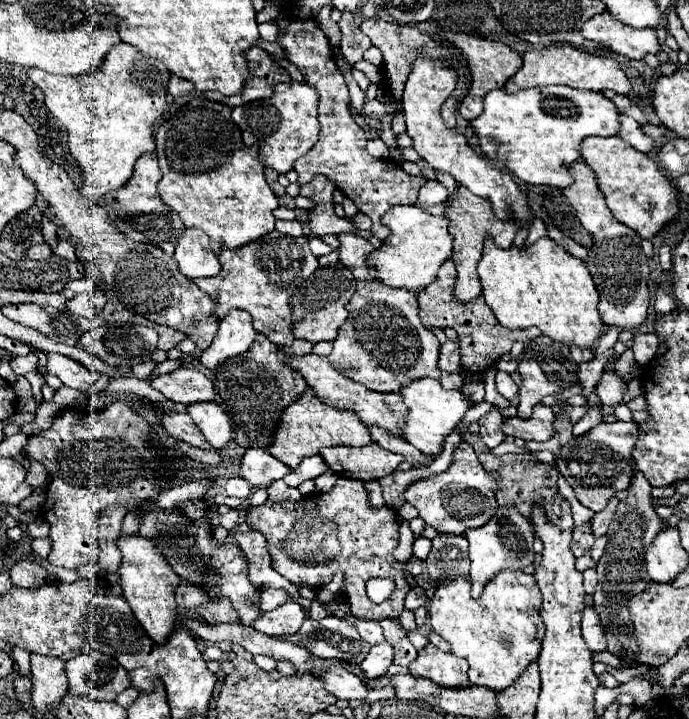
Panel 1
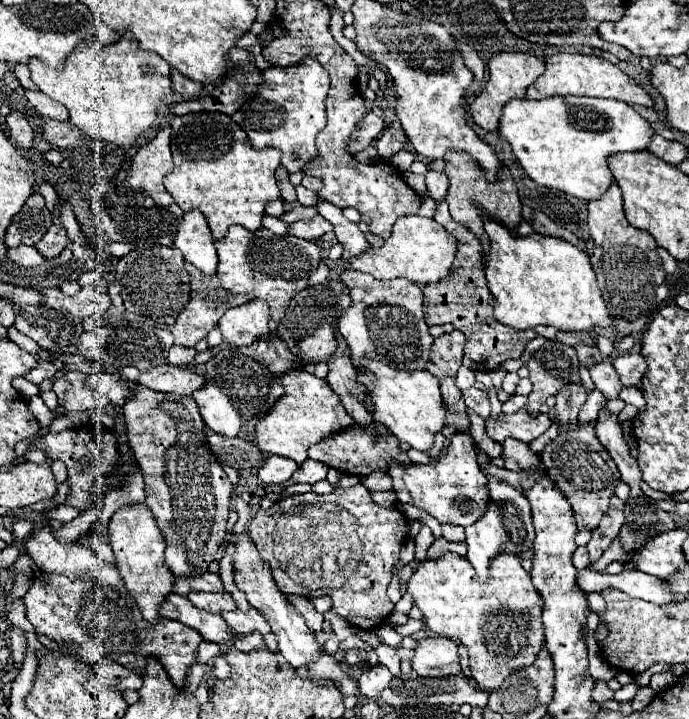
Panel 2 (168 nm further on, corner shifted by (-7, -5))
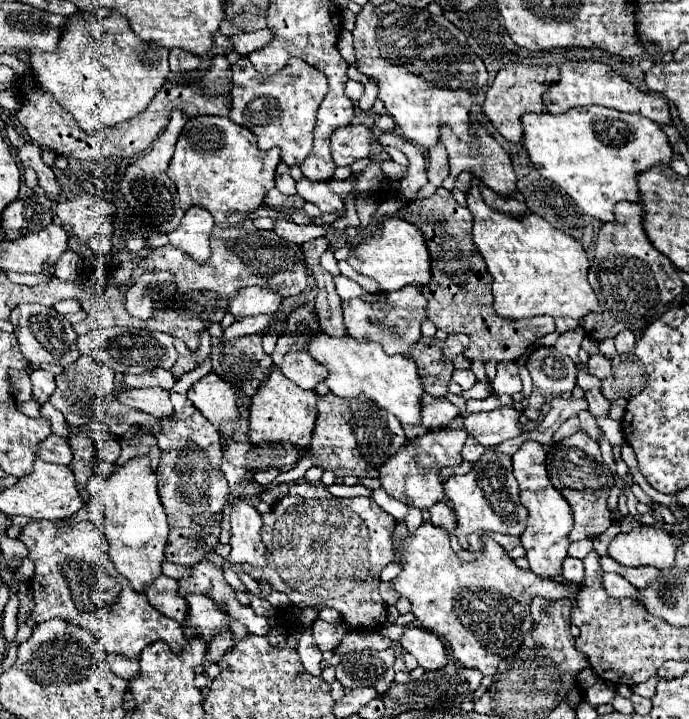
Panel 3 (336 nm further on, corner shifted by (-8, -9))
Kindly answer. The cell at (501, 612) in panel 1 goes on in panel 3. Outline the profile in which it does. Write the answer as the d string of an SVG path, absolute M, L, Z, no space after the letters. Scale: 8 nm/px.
M423 522L415 532L407 534L399 552L399 564L401 572L397 578L391 580L391 584L401 596L409 598L411 612L415 614L417 624L437 634L443 640L443 644L451 650L455 660L463 662L467 668L479 670L483 676L495 674L497 664L503 658L513 656L521 646L523 636L533 628L529 606L535 596L547 600L561 600L561 598L573 598L579 590L579 584L557 584L553 580L535 576L531 570L517 568L515 562L507 558L507 552L493 538L487 536L483 536L483 554L471 560L461 560L451 550L449 534L443 528L433 526L431 522Z

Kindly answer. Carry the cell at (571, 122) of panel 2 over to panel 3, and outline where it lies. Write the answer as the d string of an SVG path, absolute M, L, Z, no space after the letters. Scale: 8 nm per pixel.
M587 106L587 108L573 108L565 114L525 114L521 122L525 128L523 146L527 148L529 158L539 170L539 174L559 184L585 210L585 214L601 222L615 220L613 208L617 202L621 200L641 202L637 176L655 164L669 166L673 156L673 148L665 132L655 122L639 114L627 114L603 106Z

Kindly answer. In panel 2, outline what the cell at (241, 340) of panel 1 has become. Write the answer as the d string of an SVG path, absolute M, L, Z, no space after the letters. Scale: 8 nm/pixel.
M254 300L242 306L230 308L220 318L218 328L228 346L242 348L242 346L250 346L258 338L258 334L260 336L270 334L268 322L270 322L268 304L262 300Z

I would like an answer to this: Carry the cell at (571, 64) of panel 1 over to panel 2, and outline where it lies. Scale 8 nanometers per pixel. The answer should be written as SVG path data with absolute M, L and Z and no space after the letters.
M554 54L544 58L546 70L542 76L538 76L538 80L534 84L530 84L530 88L526 90L526 98L532 100L542 100L542 98L550 98L550 96L598 96L598 98L614 98L614 100L622 100L626 104L642 104L652 108L652 98L646 94L646 90L642 90L634 78L630 78L628 74L624 74L618 66L614 66L612 62L598 58L598 56L584 56L584 54Z

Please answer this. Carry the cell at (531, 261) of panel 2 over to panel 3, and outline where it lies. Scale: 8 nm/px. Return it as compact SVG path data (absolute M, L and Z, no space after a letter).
M473 176L467 196L467 208L473 216L473 242L479 248L493 280L493 308L499 316L521 320L533 316L571 316L583 318L587 312L597 310L599 302L587 282L589 260L577 240L553 228L547 220L527 210L523 216L513 218L485 204L481 196L483 180Z

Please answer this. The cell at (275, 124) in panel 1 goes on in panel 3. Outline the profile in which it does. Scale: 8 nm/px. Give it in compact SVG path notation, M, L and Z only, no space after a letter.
M239 58L233 66L233 88L231 88L231 112L229 118L239 124L249 128L257 140L259 140L259 148L261 150L271 150L273 146L281 148L281 158L285 164L289 166L299 166L303 164L303 160L309 156L311 146L313 146L313 128L315 128L315 116L319 110L319 104L323 102L325 94L327 94L327 78L323 72L319 72L317 68L309 66L307 62L299 60L299 58L291 58L287 60L285 68L281 72L275 74L261 74L253 68L253 64L249 62L249 58Z

